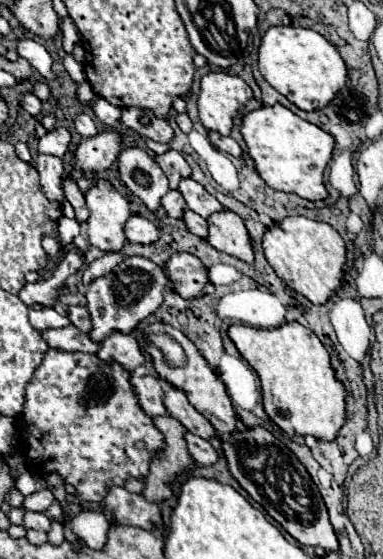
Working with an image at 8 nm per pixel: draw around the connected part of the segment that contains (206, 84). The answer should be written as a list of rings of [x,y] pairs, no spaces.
[[[209,72],[201,78],[199,94],[199,118],[207,130],[215,130],[221,136],[229,136],[233,118],[251,100],[251,88],[239,78],[227,72]]]

